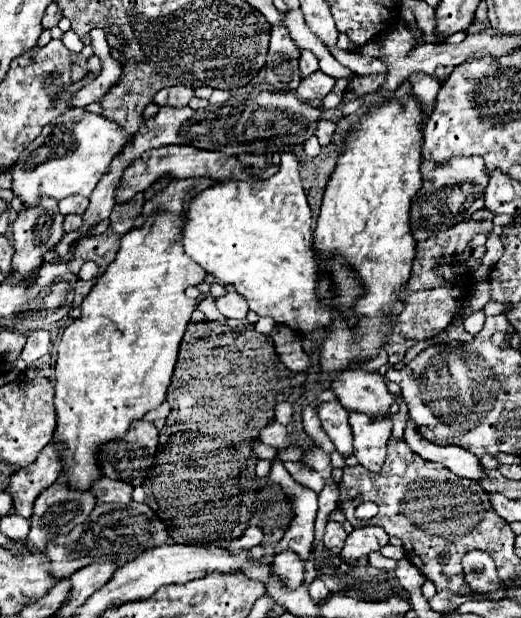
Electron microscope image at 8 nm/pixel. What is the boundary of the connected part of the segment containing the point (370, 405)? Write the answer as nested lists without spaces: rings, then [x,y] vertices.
[[[361,368],[339,372],[331,382],[331,390],[347,410],[369,416],[387,416],[395,400],[377,372],[365,372]]]

